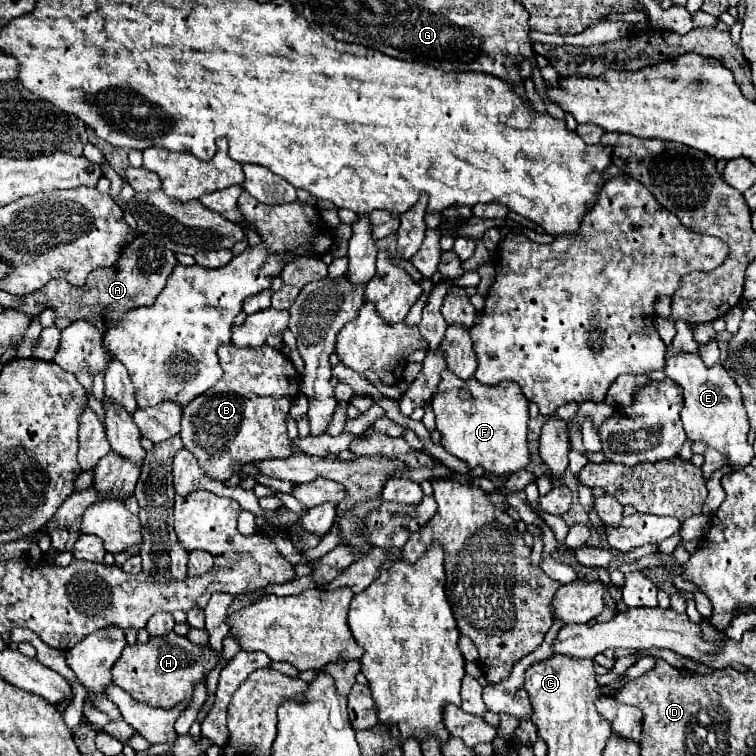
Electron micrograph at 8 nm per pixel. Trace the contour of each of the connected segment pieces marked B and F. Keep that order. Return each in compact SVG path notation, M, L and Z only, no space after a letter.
M222 344L218 358L224 376L184 408L180 438L184 448L196 456L204 474L224 484L234 476L236 464L288 458L292 454L286 420L294 394L300 392L302 376L290 358L268 344L262 348Z
M444 370L432 396L432 410L436 414L436 430L442 434L442 446L452 456L464 460L468 468L482 466L486 472L502 476L524 470L530 464L526 442L528 400L514 382L486 386L476 378L462 380Z

